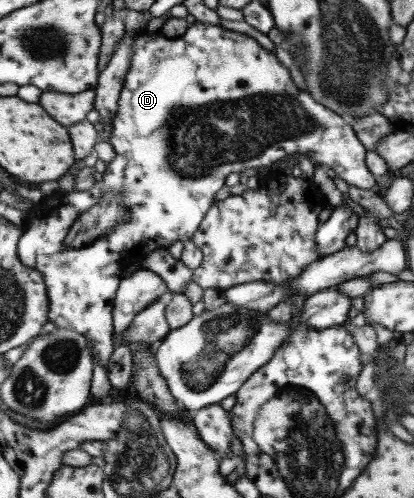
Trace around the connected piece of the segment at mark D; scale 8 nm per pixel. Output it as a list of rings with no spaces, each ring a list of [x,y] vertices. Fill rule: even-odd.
[[[196,21],[190,25],[185,35],[173,38],[169,38],[161,32],[155,34],[155,32],[149,30],[141,31],[138,39],[135,39],[134,42],[134,54],[130,72],[126,77],[126,87],[119,100],[118,115],[113,120],[112,135],[109,139],[109,143],[113,147],[116,156],[107,164],[102,179],[86,191],[71,191],[69,193],[64,192],[63,194],[45,196],[45,198],[27,212],[25,231],[18,244],[19,258],[23,261],[23,264],[39,269],[44,274],[50,293],[50,320],[57,328],[71,328],[87,336],[93,344],[93,354],[95,354],[95,360],[97,360],[99,366],[107,368],[111,364],[111,358],[113,358],[115,350],[117,350],[115,338],[113,338],[113,334],[116,333],[114,327],[114,304],[118,296],[120,284],[122,283],[125,267],[130,266],[136,261],[137,254],[148,256],[156,250],[168,249],[175,242],[191,241],[192,236],[200,229],[203,220],[206,219],[207,214],[216,204],[218,192],[225,186],[225,180],[227,180],[229,174],[235,174],[235,172],[240,173],[245,168],[269,167],[273,162],[275,163],[285,158],[287,154],[303,153],[309,156],[313,164],[317,163],[323,168],[332,168],[337,176],[347,182],[347,184],[351,184],[357,188],[363,188],[363,190],[373,190],[377,186],[377,177],[371,172],[366,161],[368,149],[359,140],[358,133],[350,120],[333,112],[326,105],[319,104],[309,91],[299,90],[293,84],[293,78],[291,78],[289,70],[279,59],[279,56],[271,54],[255,38],[241,32],[222,28],[221,25]],[[108,192],[120,192],[122,194],[122,200],[124,200],[125,205],[131,211],[131,220],[122,222],[120,225],[109,229],[106,233],[99,235],[99,238],[96,238],[95,241],[91,241],[81,248],[68,248],[65,240],[67,235],[70,234],[71,227],[74,227],[83,213],[87,213],[96,204],[99,204],[102,201],[102,196]]]

